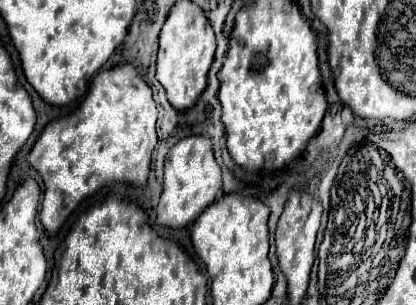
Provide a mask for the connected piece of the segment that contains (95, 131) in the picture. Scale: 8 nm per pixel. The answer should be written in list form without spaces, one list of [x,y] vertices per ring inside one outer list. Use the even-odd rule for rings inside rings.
[[[132,64],[100,72],[90,94],[78,112],[52,120],[38,136],[26,162],[40,174],[44,196],[40,221],[50,236],[58,234],[74,208],[106,184],[126,182],[146,186],[152,152],[156,146],[156,102],[150,86],[140,78]]]

